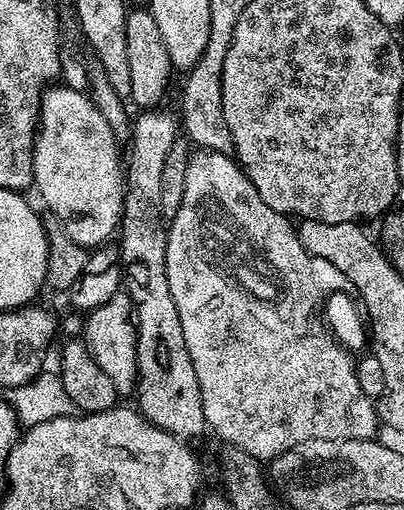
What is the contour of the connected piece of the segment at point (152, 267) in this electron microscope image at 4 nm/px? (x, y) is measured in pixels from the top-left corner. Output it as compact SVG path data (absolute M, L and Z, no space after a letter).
M140 111L139 117L134 117L133 127L129 132L131 153L128 156L126 153L125 156L123 218L117 247L123 270L122 287L133 305L139 371L138 411L142 412L150 424L172 432L180 440L191 442L194 441L194 436L205 432L207 419L201 406L201 386L197 382L197 370L193 370L189 346L185 346L185 334L181 330L181 318L177 314L173 294L169 294L167 233L158 209L165 154L169 154L173 142L180 135L181 124L174 111L161 111Z

